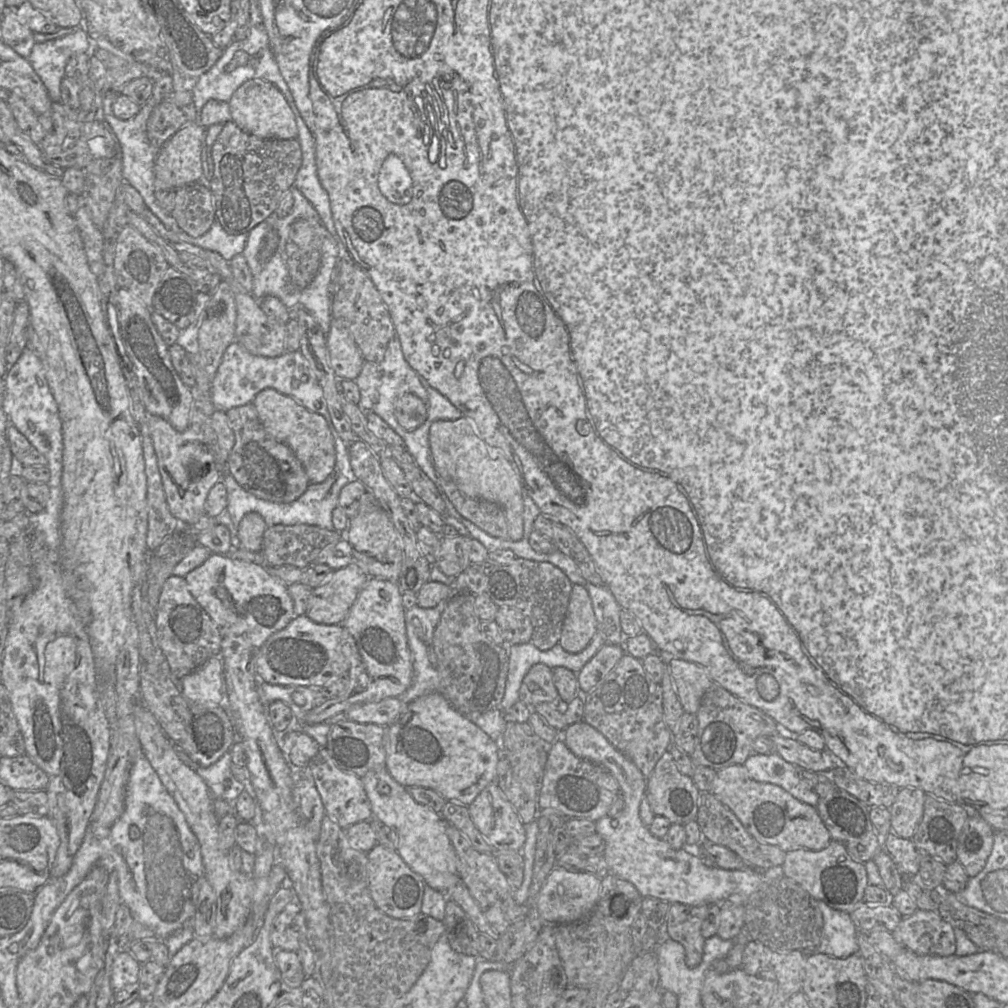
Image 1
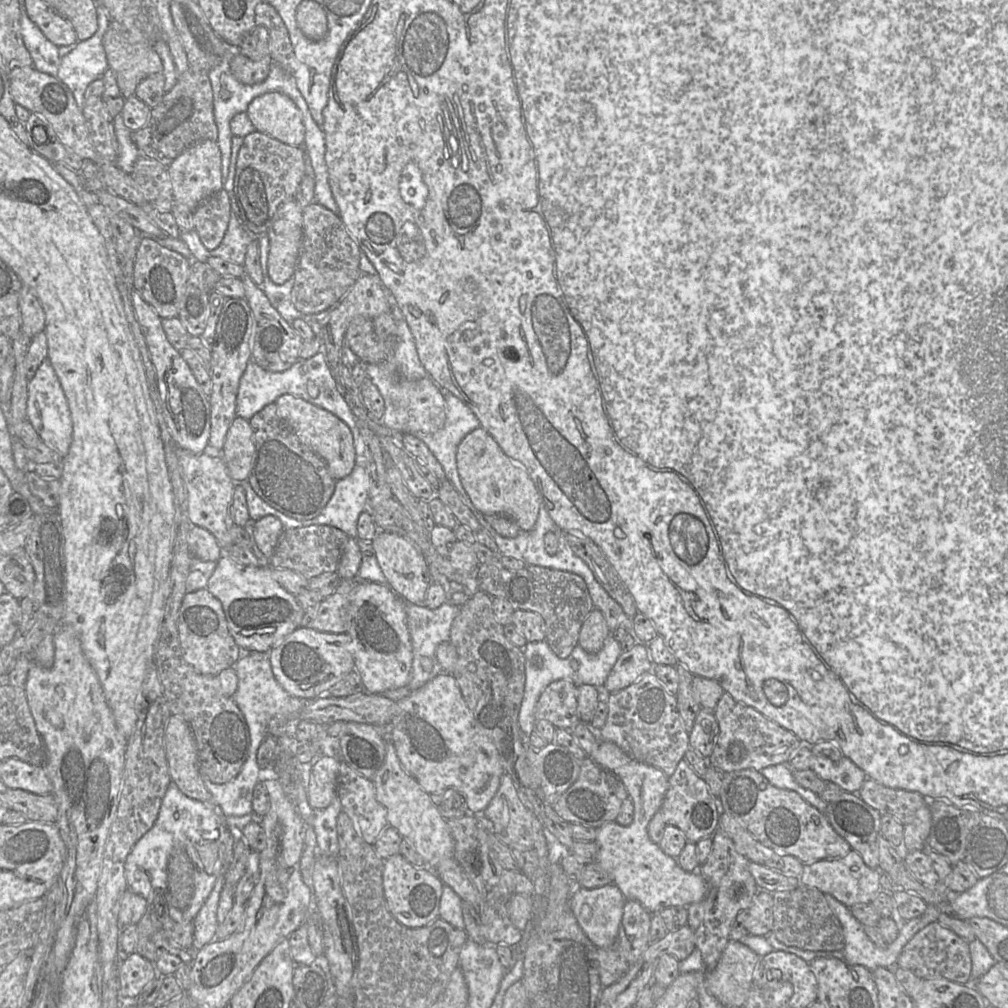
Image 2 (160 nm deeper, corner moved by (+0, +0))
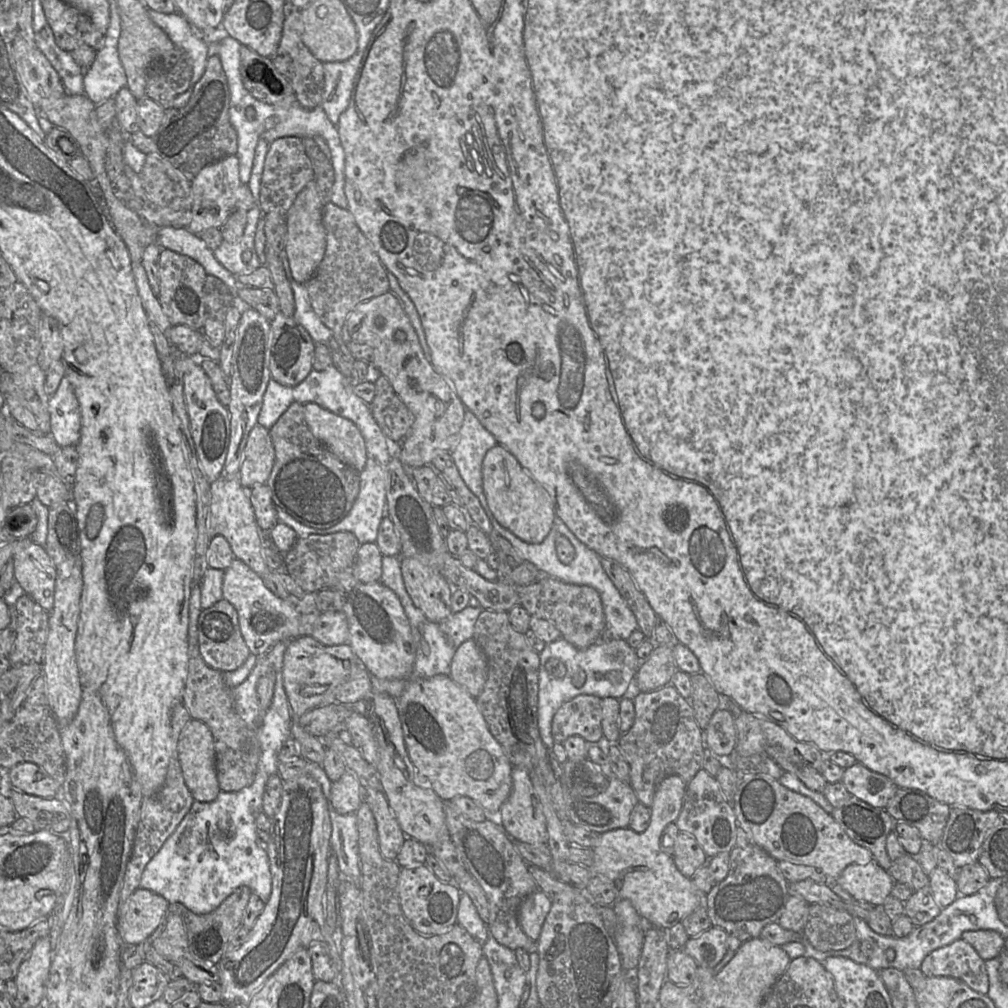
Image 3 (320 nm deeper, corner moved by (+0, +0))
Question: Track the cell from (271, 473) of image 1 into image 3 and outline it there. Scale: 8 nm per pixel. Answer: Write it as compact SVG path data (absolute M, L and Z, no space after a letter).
M294 402L269 429L275 451L275 461L266 485L276 509L294 517L300 523L329 529L350 512L360 491L360 472L337 458L309 429L304 415L304 404Z

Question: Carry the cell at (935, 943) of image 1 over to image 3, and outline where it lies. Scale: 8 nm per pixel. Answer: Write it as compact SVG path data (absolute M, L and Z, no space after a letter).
M962 939L938 948L923 960L920 970L926 977L952 977L972 990L987 995L989 980L985 961Z

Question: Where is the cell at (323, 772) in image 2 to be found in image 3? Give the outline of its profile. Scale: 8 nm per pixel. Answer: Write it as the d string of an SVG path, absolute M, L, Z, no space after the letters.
M348 770L331 784L330 807L340 814L354 814L363 803L364 791L365 787L358 777Z

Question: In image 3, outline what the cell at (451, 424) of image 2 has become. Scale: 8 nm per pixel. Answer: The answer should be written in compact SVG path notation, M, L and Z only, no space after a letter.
M466 409L458 442L450 454L464 482L479 499L488 517L494 517L494 515L484 495L482 464L486 453L497 444L499 444L498 441L484 427L479 418Z

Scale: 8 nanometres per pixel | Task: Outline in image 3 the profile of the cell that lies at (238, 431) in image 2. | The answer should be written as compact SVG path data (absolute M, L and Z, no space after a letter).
M256 424L250 431L240 464L238 481L245 488L266 484L275 461L268 429Z

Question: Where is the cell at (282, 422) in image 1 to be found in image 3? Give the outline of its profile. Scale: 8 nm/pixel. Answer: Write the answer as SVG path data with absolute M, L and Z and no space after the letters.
M316 403L304 404L306 423L337 458L361 472L367 462L365 440L358 427L347 418Z

